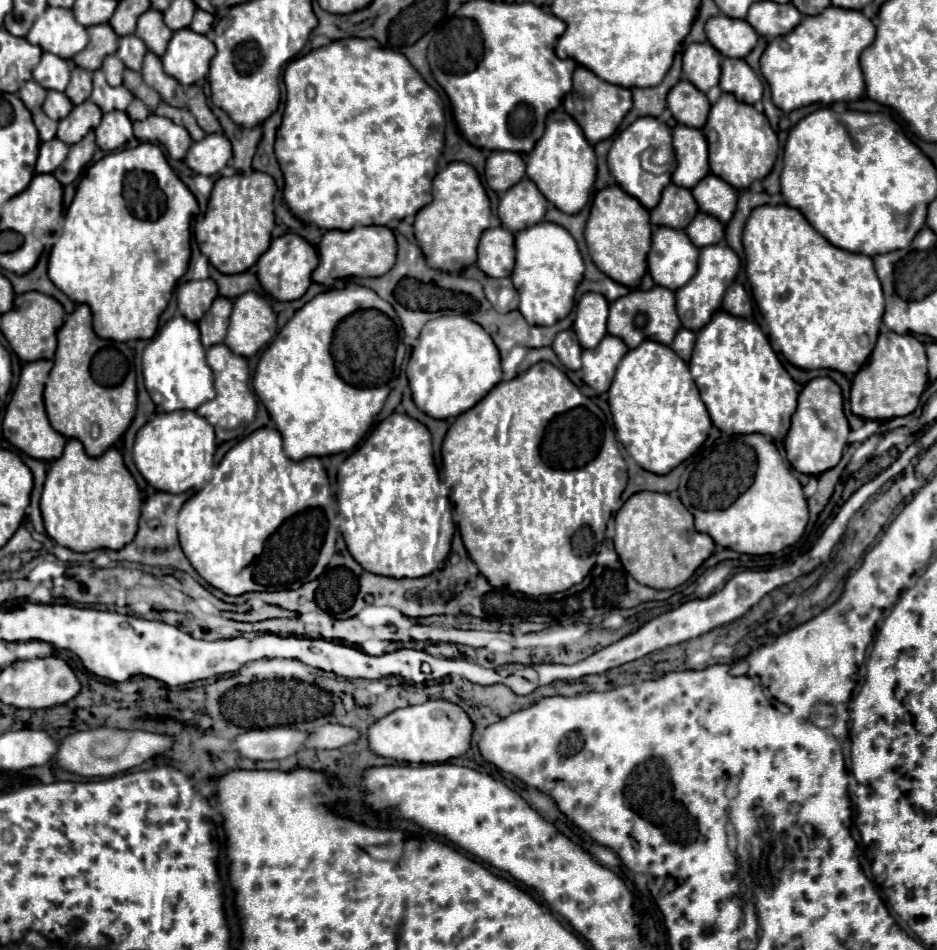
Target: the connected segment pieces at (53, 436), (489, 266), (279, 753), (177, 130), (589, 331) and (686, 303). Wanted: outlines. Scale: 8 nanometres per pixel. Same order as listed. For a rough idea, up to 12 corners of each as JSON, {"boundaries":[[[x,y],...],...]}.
{"boundaries":[[[52,360],[24,364],[4,414],[4,438],[52,462],[66,438],[42,394]],[[502,226],[480,238],[476,266],[492,278],[512,274],[514,234]],[[278,726],[236,736],[240,756],[280,760],[302,748],[306,732]],[[156,114],[134,136],[182,160],[192,144],[184,126]],[[586,292],[576,306],[574,332],[582,348],[606,336],[608,302]],[[730,246],[700,249],[698,272],[676,290],[684,328],[722,308],[740,260]]]}

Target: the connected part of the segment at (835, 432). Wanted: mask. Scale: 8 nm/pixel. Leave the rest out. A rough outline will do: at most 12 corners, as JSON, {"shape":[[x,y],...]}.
{"shape":[[814,378],[784,440],[788,462],[818,476],[849,432],[840,386]]}

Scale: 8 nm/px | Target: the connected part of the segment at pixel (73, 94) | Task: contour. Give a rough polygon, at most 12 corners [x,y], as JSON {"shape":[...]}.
{"shape":[[74,66],[64,94],[82,104],[92,94],[92,74]]}

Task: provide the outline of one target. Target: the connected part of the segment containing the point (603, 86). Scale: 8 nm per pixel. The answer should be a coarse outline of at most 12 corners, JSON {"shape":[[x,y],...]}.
{"shape":[[574,70],[564,110],[590,144],[610,138],[630,108],[628,88]]}

